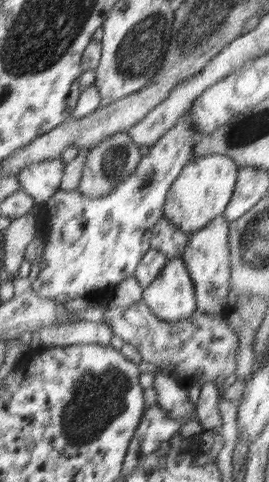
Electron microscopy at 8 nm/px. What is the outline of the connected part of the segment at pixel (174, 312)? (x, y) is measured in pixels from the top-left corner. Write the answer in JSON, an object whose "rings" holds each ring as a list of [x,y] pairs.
{"rings":[[[182,257],[169,259],[161,273],[142,293],[155,318],[181,321],[196,310],[194,283]]]}

